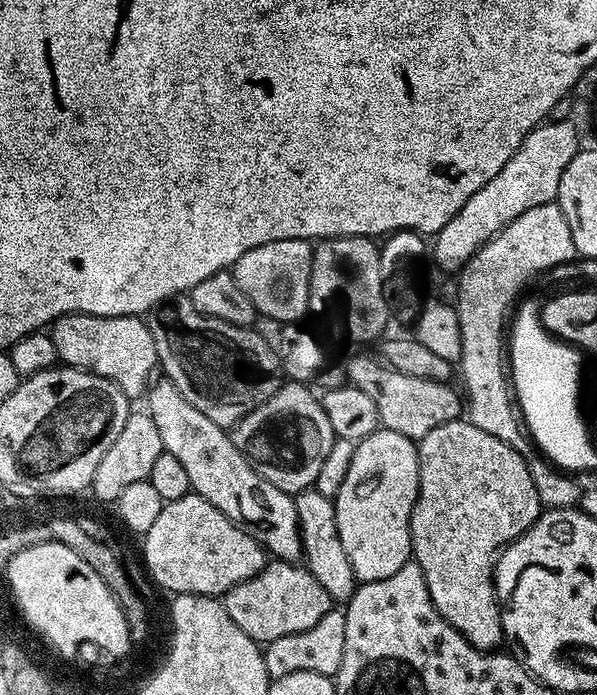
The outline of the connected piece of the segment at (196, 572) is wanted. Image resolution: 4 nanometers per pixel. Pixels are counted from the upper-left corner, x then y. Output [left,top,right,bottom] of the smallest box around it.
[142,494,266,598]

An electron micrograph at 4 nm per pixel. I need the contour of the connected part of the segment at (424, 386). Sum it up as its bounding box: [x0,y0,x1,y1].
[346,355,462,441]

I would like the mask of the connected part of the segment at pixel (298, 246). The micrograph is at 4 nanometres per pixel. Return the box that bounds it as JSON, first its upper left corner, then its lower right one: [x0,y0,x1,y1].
[230,240,313,322]

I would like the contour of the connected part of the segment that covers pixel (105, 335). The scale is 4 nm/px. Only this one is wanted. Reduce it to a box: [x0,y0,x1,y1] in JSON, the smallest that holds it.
[50,312,158,398]

